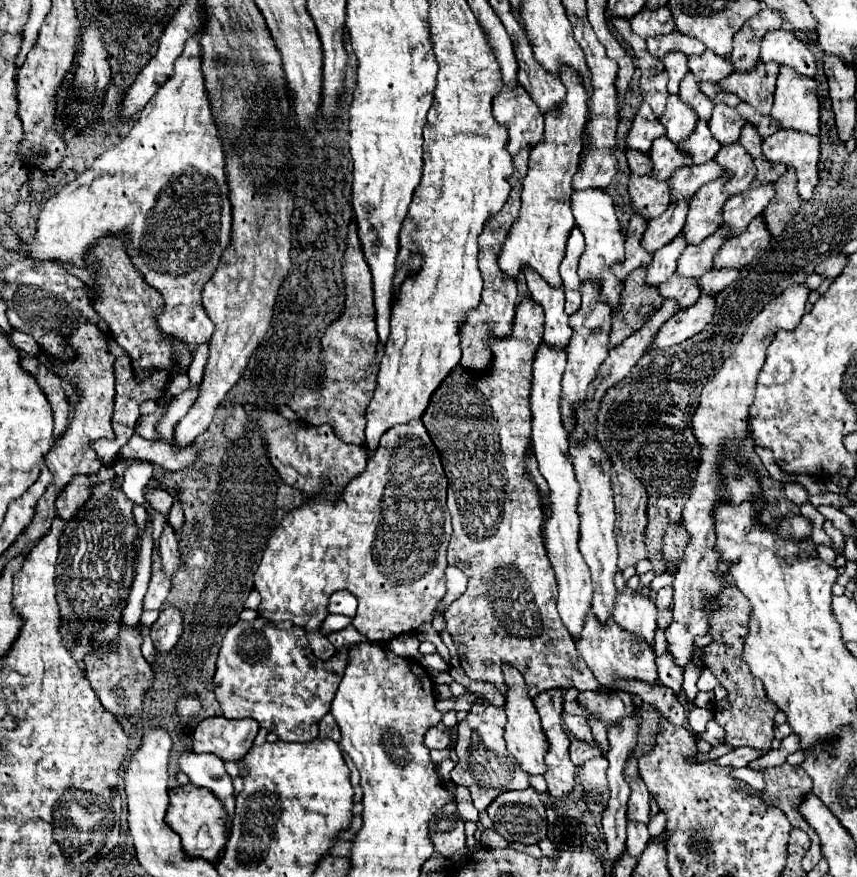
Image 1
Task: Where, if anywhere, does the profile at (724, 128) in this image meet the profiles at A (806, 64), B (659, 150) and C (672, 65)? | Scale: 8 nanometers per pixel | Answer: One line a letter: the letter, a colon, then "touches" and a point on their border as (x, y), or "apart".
A: apart
B: apart
C: apart

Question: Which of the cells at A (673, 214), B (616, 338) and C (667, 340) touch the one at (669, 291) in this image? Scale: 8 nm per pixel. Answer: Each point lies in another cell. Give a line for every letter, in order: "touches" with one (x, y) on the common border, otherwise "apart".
A: apart
B: touches (659, 293)
C: touches (691, 304)

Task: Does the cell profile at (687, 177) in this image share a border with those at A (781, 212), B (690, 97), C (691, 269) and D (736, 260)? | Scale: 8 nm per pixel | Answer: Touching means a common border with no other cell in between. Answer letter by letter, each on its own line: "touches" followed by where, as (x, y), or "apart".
A: apart
B: apart
C: apart
D: apart

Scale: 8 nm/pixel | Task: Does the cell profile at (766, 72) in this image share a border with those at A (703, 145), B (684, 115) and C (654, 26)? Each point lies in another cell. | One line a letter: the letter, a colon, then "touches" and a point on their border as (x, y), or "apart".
A: apart
B: apart
C: apart

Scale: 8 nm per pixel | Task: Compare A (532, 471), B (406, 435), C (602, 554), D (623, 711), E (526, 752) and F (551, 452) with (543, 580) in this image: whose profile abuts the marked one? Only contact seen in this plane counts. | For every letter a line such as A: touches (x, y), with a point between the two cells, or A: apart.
A: touches (533, 482)
B: touches (446, 488)
C: apart
D: touches (587, 690)
E: touches (521, 676)
F: touches (556, 580)

